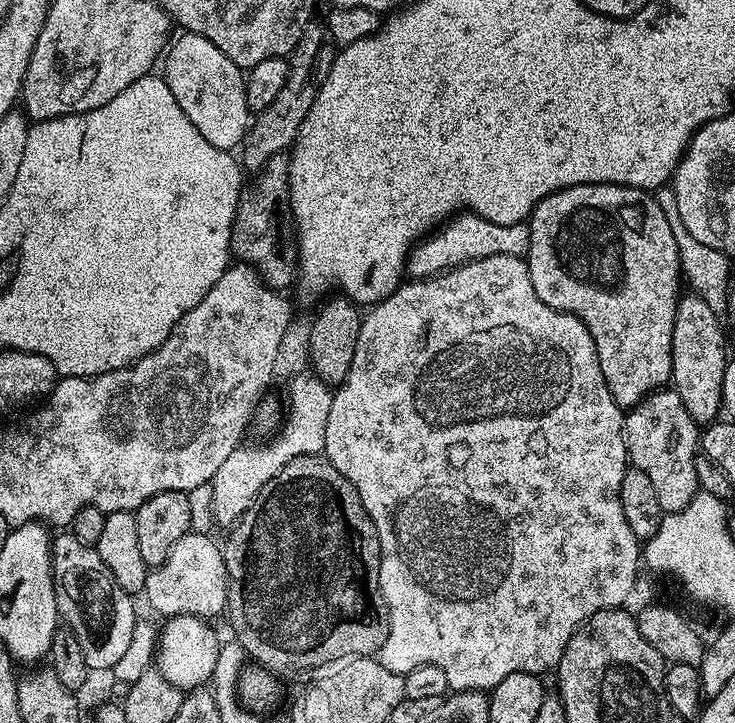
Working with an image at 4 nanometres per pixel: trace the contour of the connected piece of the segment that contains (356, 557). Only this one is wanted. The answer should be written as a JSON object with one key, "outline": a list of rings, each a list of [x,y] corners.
{"outline":[[[323,455],[299,456],[282,470],[254,498],[252,505],[242,514],[242,518],[232,525],[227,533],[228,541],[223,541],[224,561],[226,562],[226,574],[228,575],[228,606],[226,617],[232,623],[232,628],[236,631],[235,643],[244,649],[249,657],[252,656],[257,665],[268,669],[273,674],[280,672],[296,671],[304,672],[321,668],[330,660],[337,660],[343,656],[372,656],[379,653],[380,647],[386,642],[388,637],[388,607],[382,598],[380,589],[380,543],[378,534],[374,530],[374,522],[366,514],[354,486],[345,476],[338,474],[334,470],[331,462],[324,459]]]}

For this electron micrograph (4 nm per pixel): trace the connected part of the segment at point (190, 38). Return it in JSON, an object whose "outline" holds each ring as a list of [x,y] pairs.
{"outline":[[[184,32],[175,40],[176,37],[162,60],[162,75],[166,86],[170,86],[170,94],[178,98],[178,106],[182,106],[186,118],[198,126],[210,146],[218,146],[218,150],[239,149],[254,116],[246,102],[245,73],[202,34]]]}

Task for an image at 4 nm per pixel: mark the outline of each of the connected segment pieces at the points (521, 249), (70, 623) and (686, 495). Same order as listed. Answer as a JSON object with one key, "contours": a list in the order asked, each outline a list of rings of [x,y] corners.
{"contours":[[[[464,210],[423,237],[413,247],[408,253],[406,272],[412,278],[427,278],[438,276],[447,269],[457,268],[460,264],[468,264],[472,260],[490,258],[498,254],[523,257],[528,251],[529,242],[527,223],[502,226],[490,222],[485,216],[477,216],[471,210]]],[[[71,534],[57,535],[52,541],[52,581],[56,615],[78,640],[89,669],[112,670],[129,649],[130,636],[138,619],[133,597],[114,582],[114,574],[106,570],[106,562],[102,562],[95,547],[78,542]]],[[[657,390],[641,404],[627,409],[624,417],[624,441],[628,447],[631,467],[640,468],[650,477],[658,506],[665,514],[685,508],[697,494],[696,457],[698,455],[698,425],[686,414],[682,398],[675,390]]]]}

